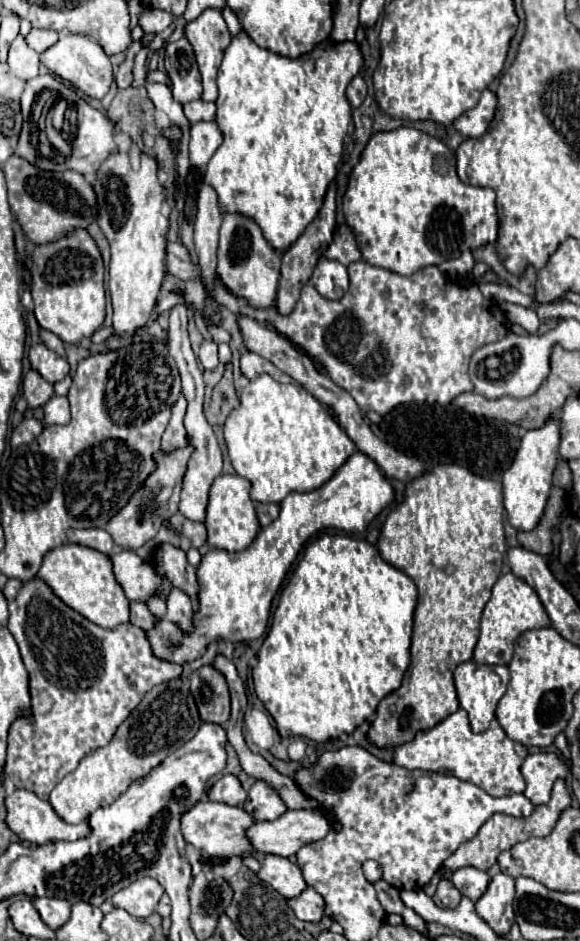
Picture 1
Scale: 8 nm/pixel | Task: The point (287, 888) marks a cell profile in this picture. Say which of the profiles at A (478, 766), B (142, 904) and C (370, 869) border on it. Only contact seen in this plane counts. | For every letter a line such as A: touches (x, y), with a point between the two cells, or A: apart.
A: apart
B: apart
C: apart

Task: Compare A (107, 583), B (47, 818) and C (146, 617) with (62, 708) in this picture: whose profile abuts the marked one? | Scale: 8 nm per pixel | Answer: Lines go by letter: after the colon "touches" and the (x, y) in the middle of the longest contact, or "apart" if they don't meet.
A: touches (75, 610)
B: touches (31, 791)
C: touches (137, 626)

